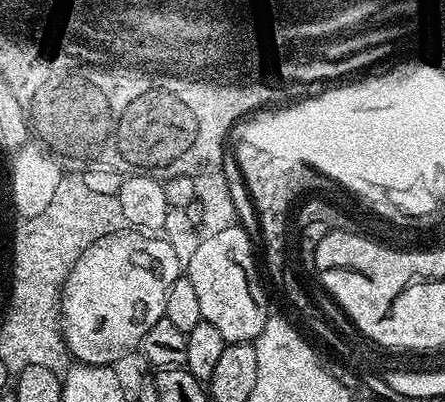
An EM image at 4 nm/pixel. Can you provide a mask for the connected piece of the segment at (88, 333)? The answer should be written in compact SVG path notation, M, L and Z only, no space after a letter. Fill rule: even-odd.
M126 228L119 230L113 235L103 236L95 241L81 256L75 261L71 268L69 278L65 287L61 290L61 328L62 336L65 338L66 346L72 357L83 366L113 366L121 357L134 353L140 347L143 336L151 332L151 324L155 324L160 318L165 317L165 305L167 304L167 292L171 292L171 284L175 284L177 278L182 277L183 262L178 258L175 247L161 236L154 236L149 232L142 232L136 228Z

